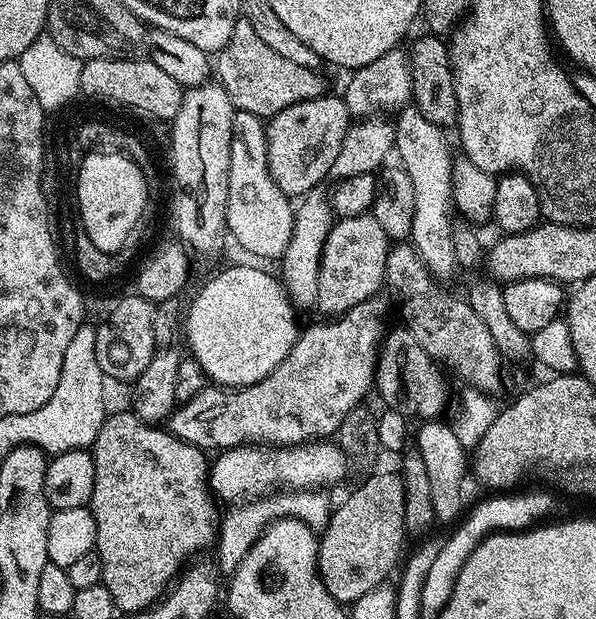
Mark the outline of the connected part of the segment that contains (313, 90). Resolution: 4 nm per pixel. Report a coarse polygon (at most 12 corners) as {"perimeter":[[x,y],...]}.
{"perimeter":[[244,17],[214,70],[235,111],[263,120],[325,93]]}

